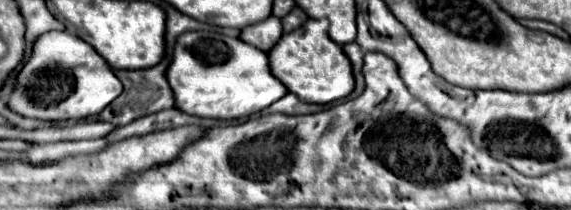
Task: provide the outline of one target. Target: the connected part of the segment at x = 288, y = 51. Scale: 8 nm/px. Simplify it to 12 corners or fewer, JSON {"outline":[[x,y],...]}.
{"outline":[[309,19],[269,51],[273,75],[305,103],[355,89],[351,61]]}

